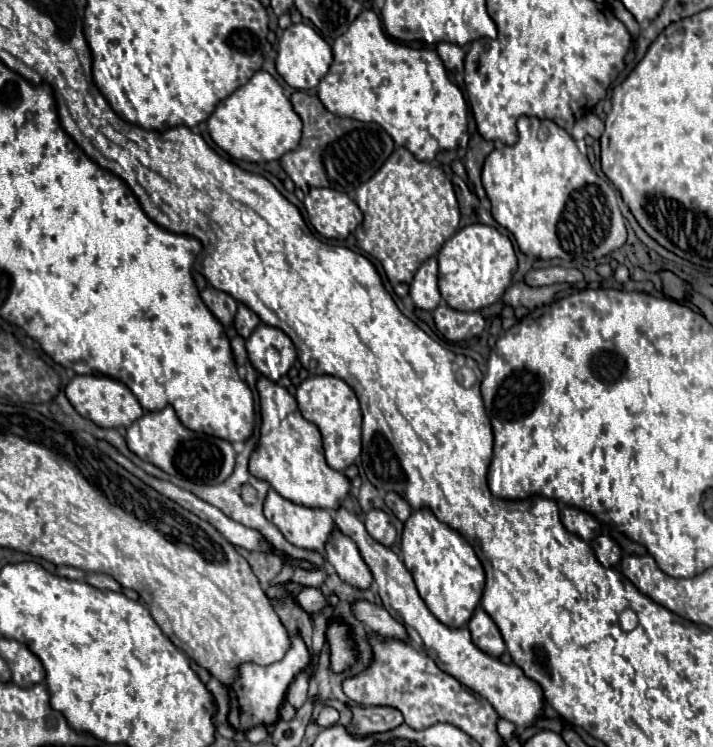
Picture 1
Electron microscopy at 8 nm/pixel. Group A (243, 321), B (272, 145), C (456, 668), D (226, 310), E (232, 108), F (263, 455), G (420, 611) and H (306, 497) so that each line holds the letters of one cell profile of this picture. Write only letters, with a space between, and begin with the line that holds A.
A
B E
C G
D
F H

